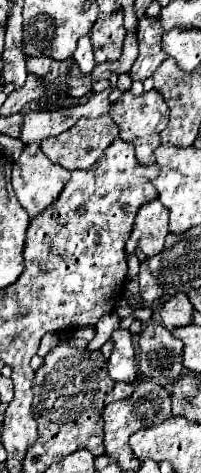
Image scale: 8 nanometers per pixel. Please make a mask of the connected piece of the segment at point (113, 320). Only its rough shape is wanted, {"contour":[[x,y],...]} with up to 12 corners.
{"contour":[[117,312],[101,316],[87,348],[99,350],[119,328]]}

